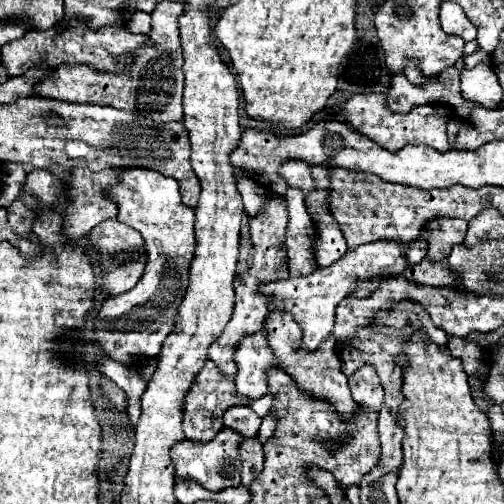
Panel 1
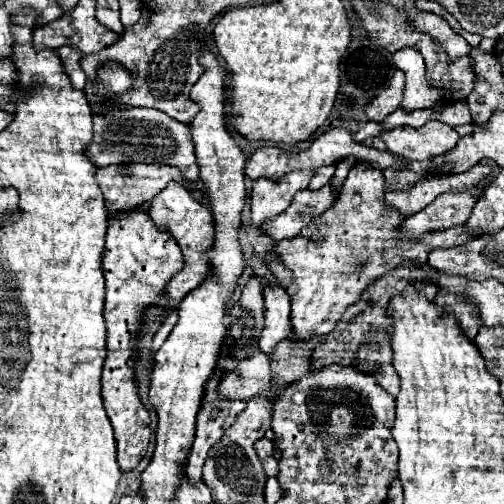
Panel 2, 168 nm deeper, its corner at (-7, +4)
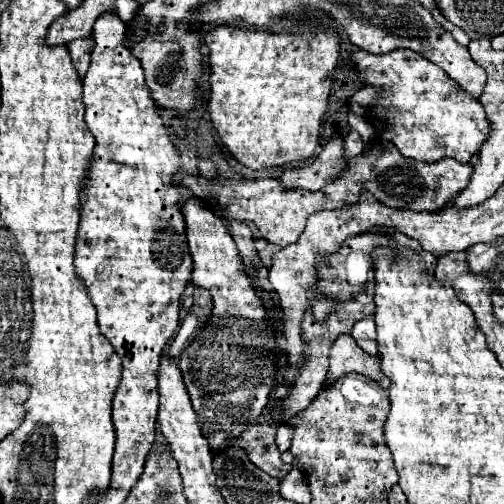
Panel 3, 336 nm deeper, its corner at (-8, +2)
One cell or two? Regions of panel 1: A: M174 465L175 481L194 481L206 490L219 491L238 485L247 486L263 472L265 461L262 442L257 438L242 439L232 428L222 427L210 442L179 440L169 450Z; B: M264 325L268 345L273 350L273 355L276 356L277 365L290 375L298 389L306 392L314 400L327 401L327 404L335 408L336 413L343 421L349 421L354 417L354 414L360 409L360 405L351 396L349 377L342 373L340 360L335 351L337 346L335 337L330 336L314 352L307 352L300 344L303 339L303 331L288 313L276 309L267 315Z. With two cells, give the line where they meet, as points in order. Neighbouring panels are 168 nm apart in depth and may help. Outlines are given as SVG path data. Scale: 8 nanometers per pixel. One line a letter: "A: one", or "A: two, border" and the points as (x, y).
A: two, border (243, 439), (237, 448), (240, 463), (240, 484)
B: one

